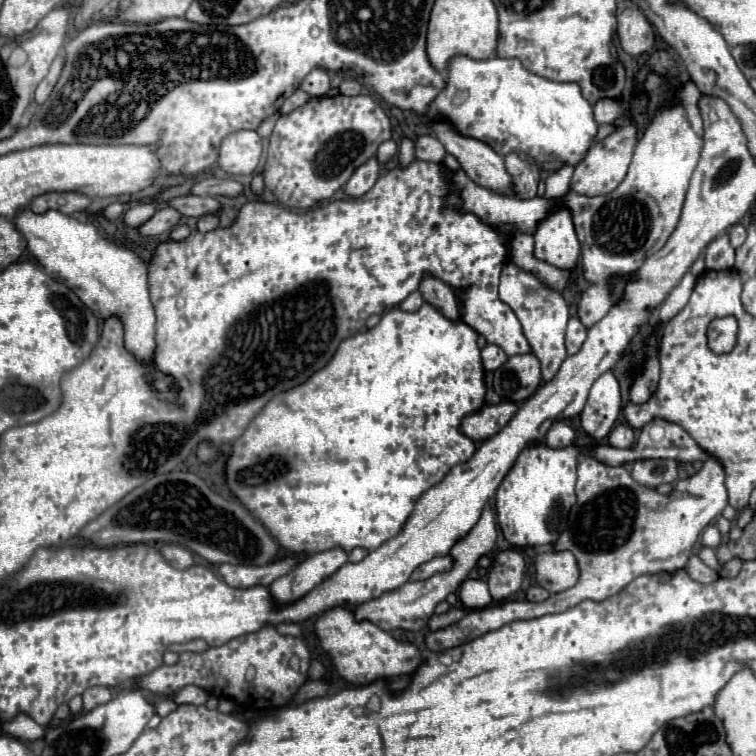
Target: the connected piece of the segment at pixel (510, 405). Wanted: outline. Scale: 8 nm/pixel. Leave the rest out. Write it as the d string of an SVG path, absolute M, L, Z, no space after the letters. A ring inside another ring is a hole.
M498 402L498 404L484 404L480 410L468 414L462 424L460 432L474 442L484 442L492 434L496 434L504 424L514 416L518 406L514 402Z

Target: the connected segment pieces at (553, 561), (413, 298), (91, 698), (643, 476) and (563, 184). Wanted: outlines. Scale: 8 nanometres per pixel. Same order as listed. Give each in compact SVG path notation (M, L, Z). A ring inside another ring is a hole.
M544 552L536 556L536 582L550 594L572 588L578 582L578 574L572 552Z
M412 292L412 294L400 304L400 310L404 310L404 312L416 312L422 304L424 304L422 296L420 296L418 292Z
M92 686L82 694L82 698L84 698L84 710L88 712L88 710L92 710L104 702L110 702L112 694L106 686Z
M648 458L648 460L636 460L632 468L632 478L636 482L654 488L662 482L676 482L678 478L678 464L670 458Z
M562 166L560 170L552 172L552 174L546 178L546 198L564 196L564 194L570 190L572 172L574 172L572 166Z

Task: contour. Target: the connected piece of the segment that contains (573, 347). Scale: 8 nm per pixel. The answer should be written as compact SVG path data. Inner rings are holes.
M570 318L568 322L568 330L566 330L566 350L568 354L576 354L580 350L580 346L586 340L586 328L582 326L582 322L578 318Z

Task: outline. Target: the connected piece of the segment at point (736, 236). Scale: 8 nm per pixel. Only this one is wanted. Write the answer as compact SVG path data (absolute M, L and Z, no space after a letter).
M734 224L728 234L730 234L730 244L732 244L734 248L742 246L744 240L746 240L746 228L744 228L742 224Z

